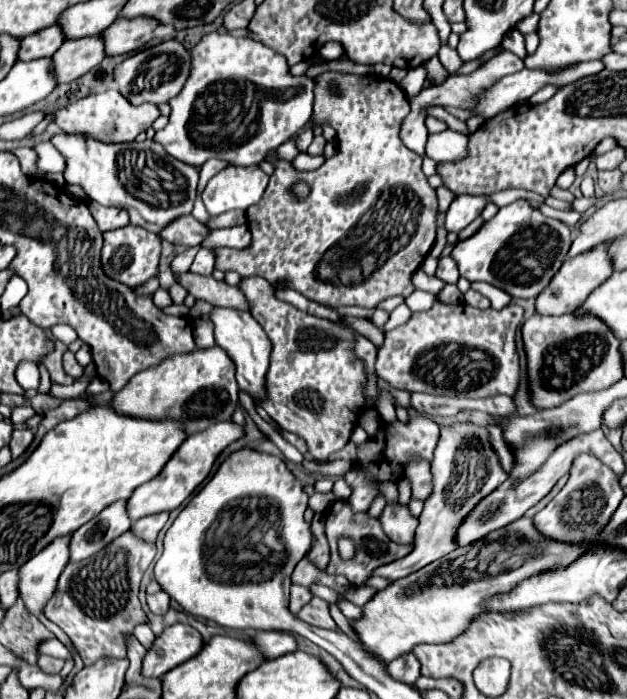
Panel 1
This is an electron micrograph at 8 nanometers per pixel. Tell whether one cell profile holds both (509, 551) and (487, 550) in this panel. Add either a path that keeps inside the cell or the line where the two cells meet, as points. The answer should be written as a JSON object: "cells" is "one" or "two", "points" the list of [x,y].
{"cells":"one","points":[[499,547]]}

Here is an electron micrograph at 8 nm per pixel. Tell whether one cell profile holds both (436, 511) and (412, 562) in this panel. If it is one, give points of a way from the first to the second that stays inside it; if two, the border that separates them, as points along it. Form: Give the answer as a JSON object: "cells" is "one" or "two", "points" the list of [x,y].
{"cells":"one","points":[[426,536]]}

